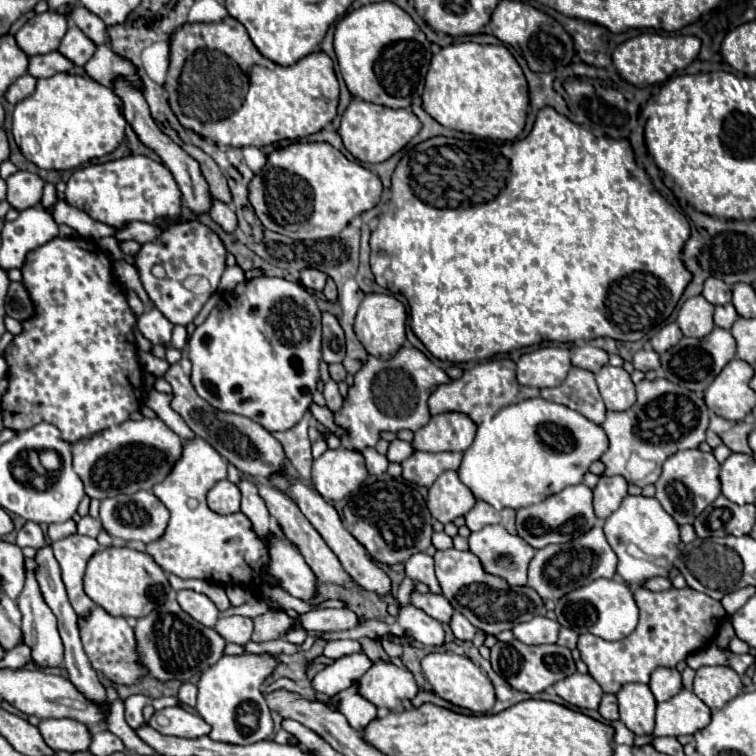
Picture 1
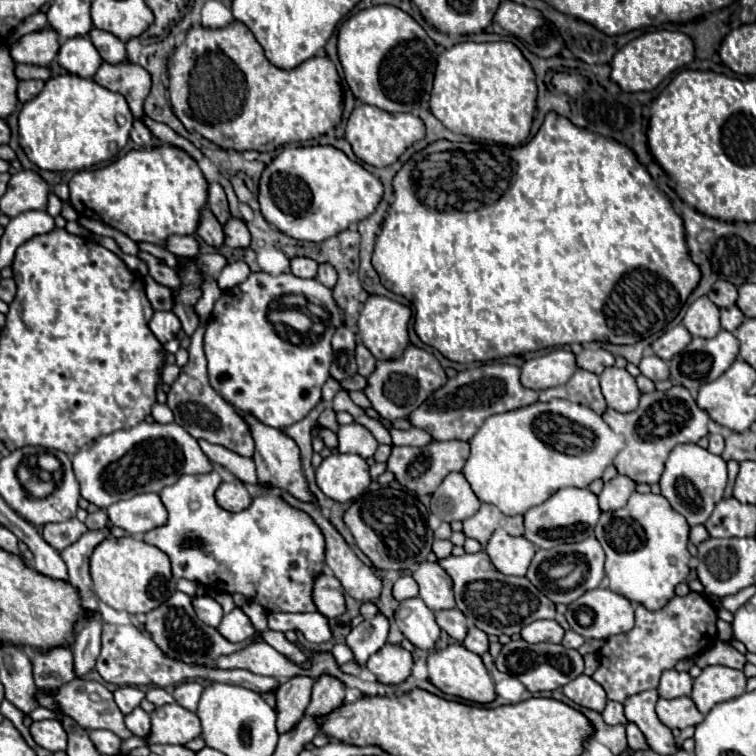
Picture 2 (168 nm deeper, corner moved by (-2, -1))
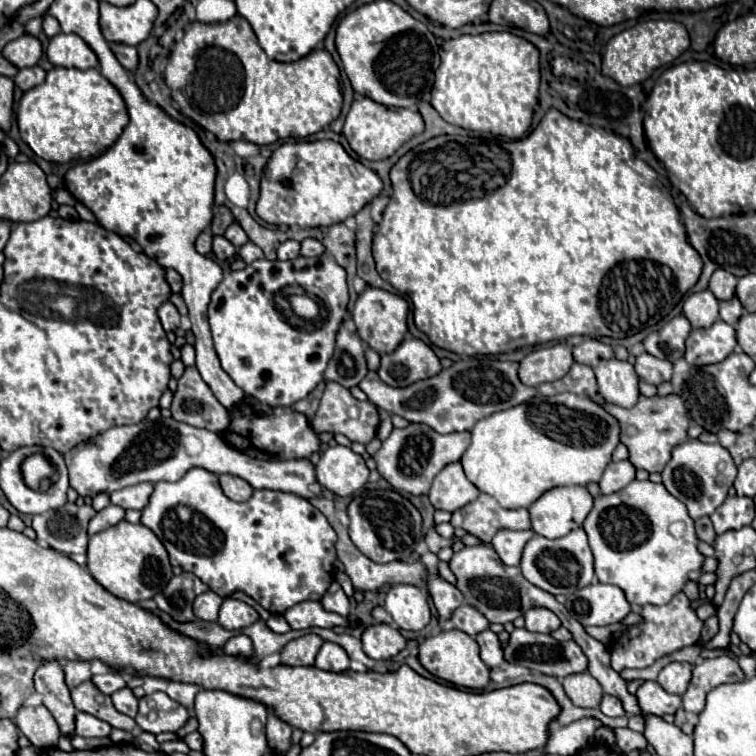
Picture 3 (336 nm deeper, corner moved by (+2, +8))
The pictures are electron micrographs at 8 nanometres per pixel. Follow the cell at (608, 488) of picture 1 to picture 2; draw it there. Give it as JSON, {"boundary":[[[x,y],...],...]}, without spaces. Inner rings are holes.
{"boundary":[[[615,476],[603,486],[603,492],[599,494],[599,508],[603,512],[623,508],[629,500],[629,496],[635,492],[635,482],[629,476]]]}

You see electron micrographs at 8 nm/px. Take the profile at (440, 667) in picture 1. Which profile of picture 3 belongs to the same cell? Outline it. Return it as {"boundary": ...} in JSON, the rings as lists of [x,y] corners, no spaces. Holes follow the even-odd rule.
{"boundary":[[[441,631],[433,637],[427,637],[419,645],[419,661],[421,665],[431,673],[437,675],[439,679],[453,683],[457,687],[467,687],[467,689],[485,689],[489,685],[489,667],[481,661],[479,657],[479,645],[473,637],[465,635],[463,631]]]}

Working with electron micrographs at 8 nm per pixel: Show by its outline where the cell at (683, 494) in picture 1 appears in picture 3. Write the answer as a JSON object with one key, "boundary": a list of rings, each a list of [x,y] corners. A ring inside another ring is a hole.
{"boundary":[[[687,439],[685,443],[677,445],[671,453],[669,463],[663,469],[663,485],[665,489],[677,497],[689,511],[693,519],[711,515],[727,497],[729,487],[737,475],[737,467],[725,447],[719,443],[703,443],[699,439]]]}

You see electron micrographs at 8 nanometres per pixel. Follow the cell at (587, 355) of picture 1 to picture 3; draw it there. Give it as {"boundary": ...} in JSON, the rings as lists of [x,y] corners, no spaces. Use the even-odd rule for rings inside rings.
{"boundary":[[[585,339],[577,347],[573,347],[573,357],[577,363],[595,367],[601,359],[611,359],[613,349],[601,341],[597,341],[597,339]]]}

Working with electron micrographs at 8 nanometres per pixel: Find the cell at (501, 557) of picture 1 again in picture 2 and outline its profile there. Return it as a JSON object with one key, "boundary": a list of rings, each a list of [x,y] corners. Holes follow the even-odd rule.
{"boundary":[[[495,532],[485,546],[493,566],[511,576],[525,576],[533,556],[535,546],[523,536],[509,536],[507,532]]]}

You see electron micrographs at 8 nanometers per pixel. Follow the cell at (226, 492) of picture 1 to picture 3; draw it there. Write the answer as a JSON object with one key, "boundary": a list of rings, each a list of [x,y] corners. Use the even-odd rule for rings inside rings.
{"boundary":[[[219,475],[219,483],[223,493],[233,501],[247,501],[253,493],[253,487],[235,475]]]}

